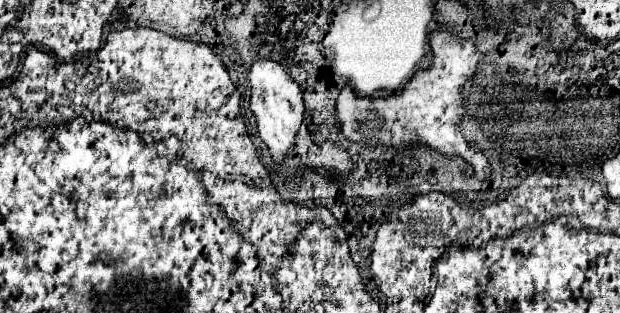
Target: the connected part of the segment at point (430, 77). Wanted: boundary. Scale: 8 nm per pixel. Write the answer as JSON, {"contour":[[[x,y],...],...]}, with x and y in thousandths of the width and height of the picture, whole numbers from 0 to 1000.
{"contour":[[[719,96],[697,102],[697,160],[700,160],[700,211],[684,224],[684,236],[668,236],[668,249],[655,268],[645,307],[629,313],[577,313],[565,281],[555,281],[542,319],[542,358],[552,390],[552,422],[558,441],[587,454],[603,466],[606,454],[645,466],[655,454],[684,454],[703,473],[719,498],[745,498],[761,537],[771,575],[787,569],[790,524],[774,479],[755,473],[752,441],[739,415],[742,371],[752,358],[755,319],[742,300],[748,262],[768,230],[771,160],[761,134],[739,134]]]}

